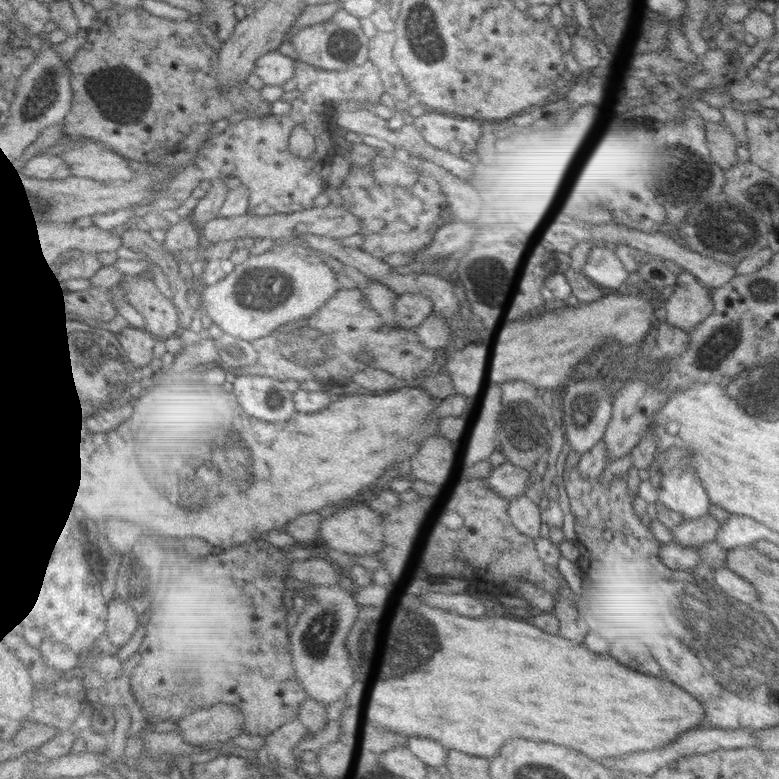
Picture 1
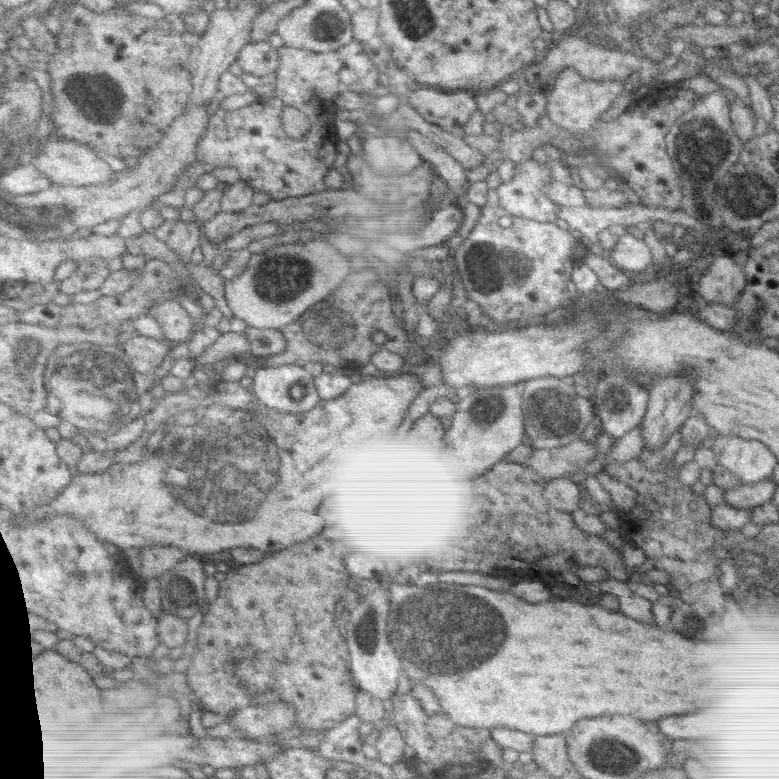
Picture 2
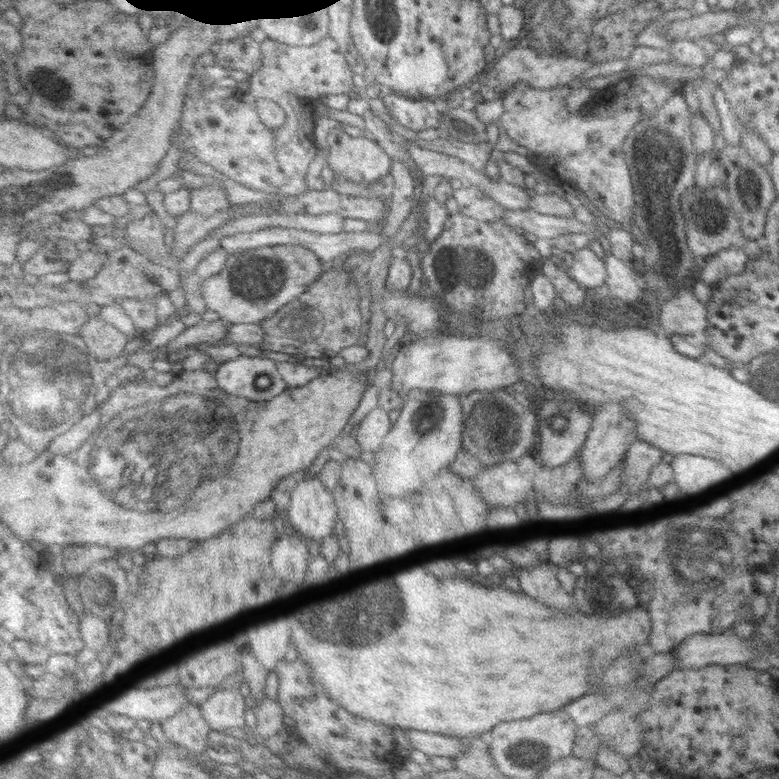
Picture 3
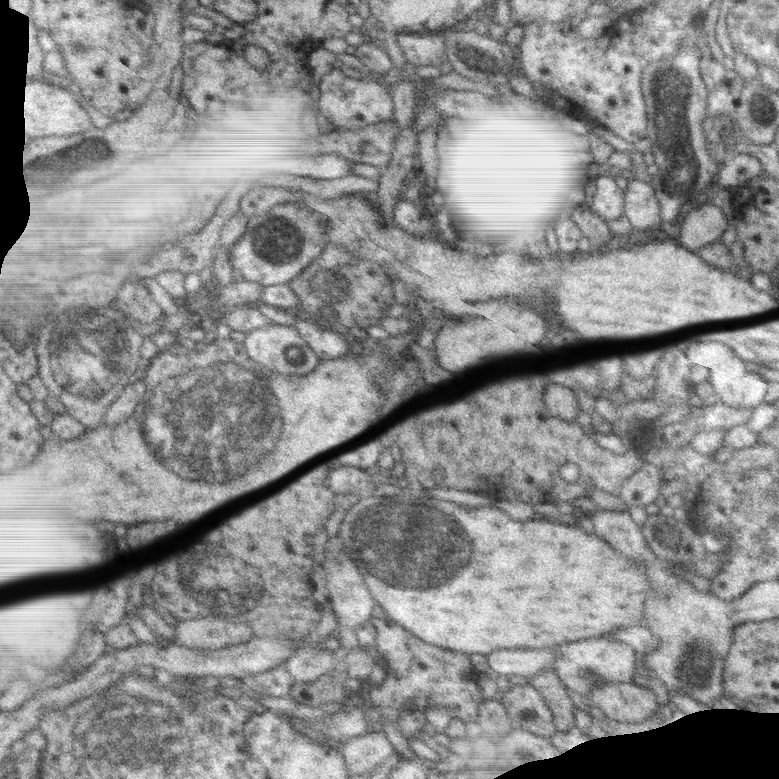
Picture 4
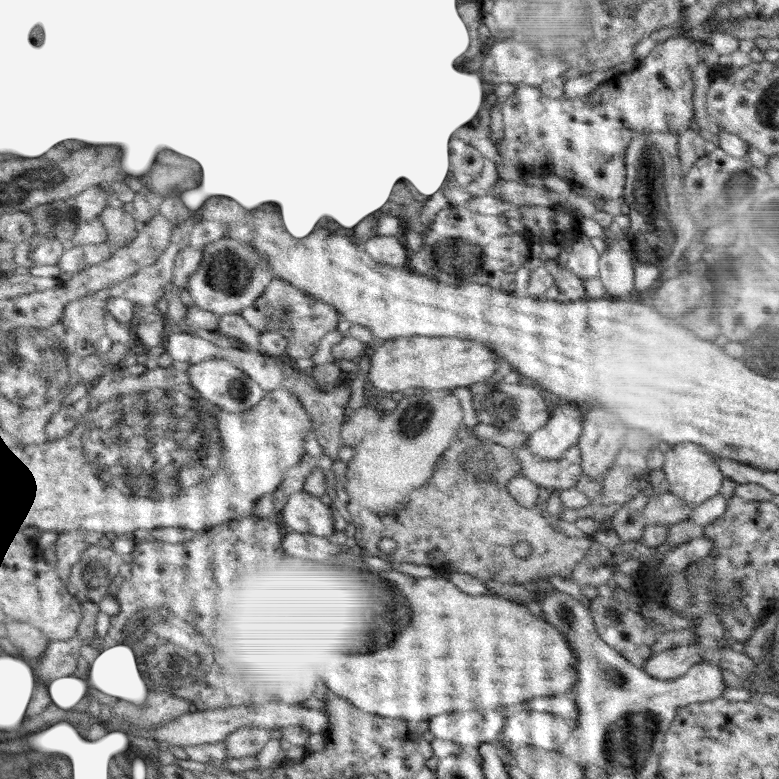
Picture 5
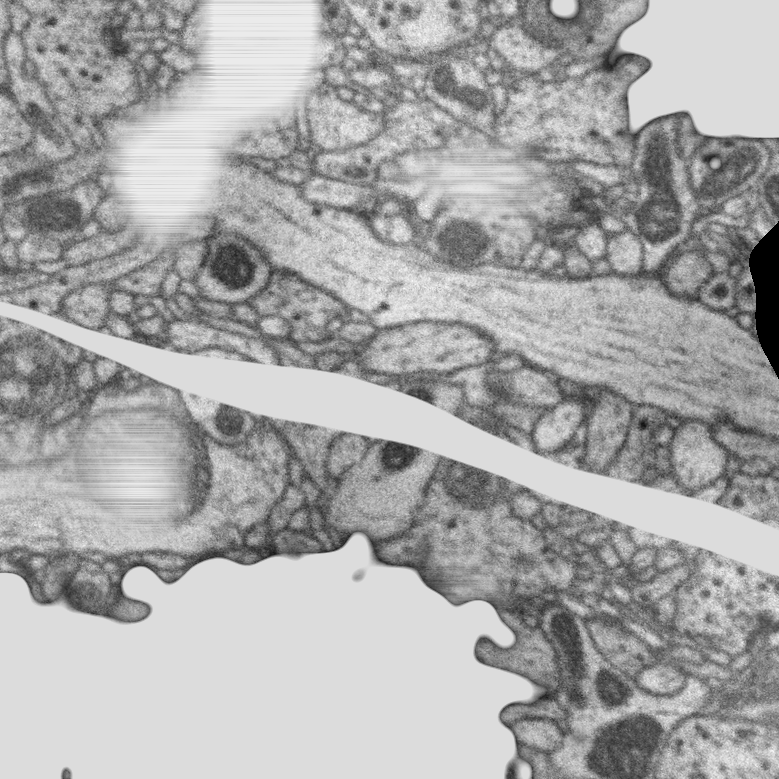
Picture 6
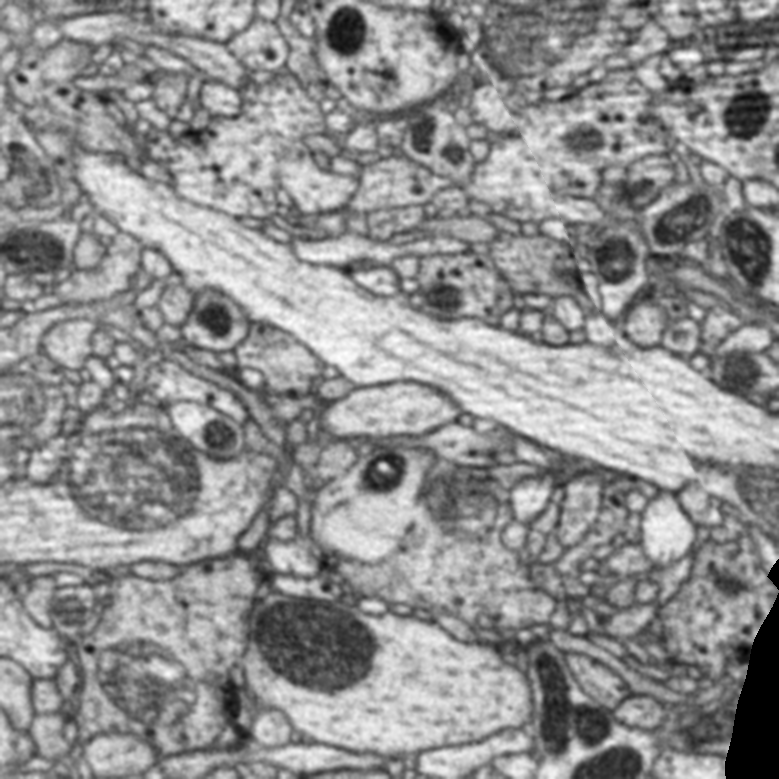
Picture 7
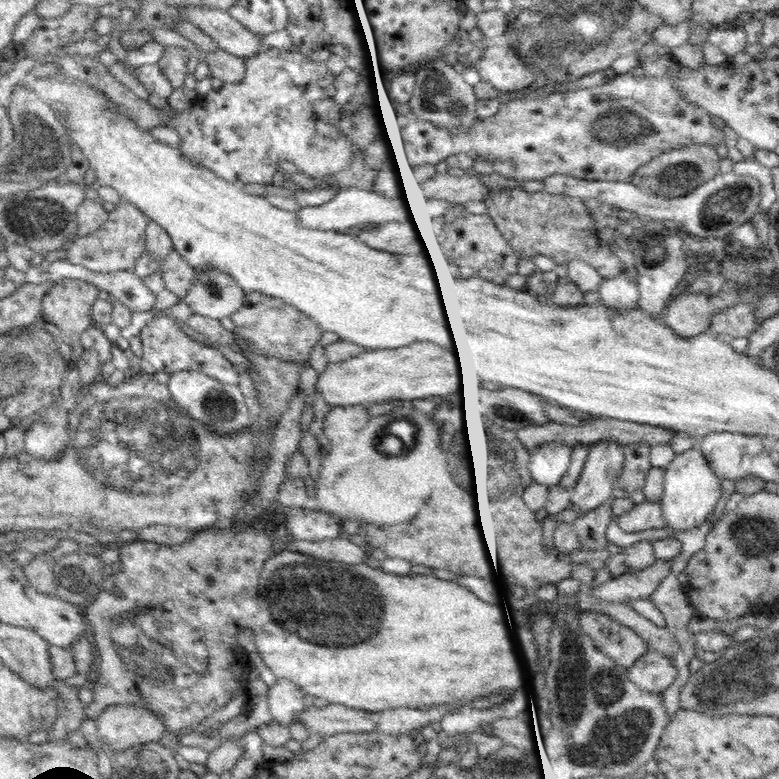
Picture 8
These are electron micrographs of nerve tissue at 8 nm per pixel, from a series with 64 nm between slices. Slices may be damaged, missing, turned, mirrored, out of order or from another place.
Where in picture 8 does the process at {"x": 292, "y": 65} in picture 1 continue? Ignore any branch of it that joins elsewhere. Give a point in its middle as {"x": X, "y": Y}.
{"x": 223, "y": 66}

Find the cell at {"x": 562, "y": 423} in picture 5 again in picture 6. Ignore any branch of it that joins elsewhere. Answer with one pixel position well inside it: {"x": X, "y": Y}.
{"x": 559, "y": 427}

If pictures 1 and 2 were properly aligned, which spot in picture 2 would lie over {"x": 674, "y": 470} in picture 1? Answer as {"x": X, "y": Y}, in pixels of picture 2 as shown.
{"x": 736, "y": 434}

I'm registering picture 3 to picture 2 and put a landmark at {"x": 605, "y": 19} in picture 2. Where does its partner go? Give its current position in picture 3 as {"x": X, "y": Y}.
{"x": 560, "y": 22}

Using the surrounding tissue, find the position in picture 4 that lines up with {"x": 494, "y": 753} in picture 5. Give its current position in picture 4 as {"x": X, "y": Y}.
{"x": 559, "y": 685}

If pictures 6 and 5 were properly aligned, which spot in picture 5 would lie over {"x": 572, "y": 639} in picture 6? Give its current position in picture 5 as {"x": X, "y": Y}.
{"x": 575, "y": 630}

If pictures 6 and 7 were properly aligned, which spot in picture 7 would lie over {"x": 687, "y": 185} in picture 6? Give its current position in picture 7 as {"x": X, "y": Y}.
{"x": 646, "y": 226}

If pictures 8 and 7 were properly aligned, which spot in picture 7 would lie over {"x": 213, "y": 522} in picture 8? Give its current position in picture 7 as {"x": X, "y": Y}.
{"x": 204, "y": 557}

